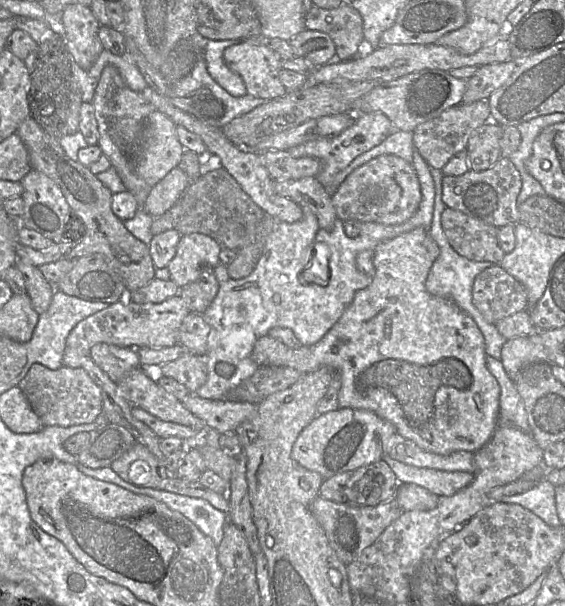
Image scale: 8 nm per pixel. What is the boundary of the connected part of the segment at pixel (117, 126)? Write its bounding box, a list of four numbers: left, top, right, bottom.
[92,65,156,208]

